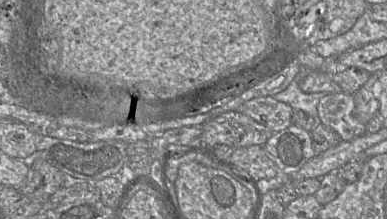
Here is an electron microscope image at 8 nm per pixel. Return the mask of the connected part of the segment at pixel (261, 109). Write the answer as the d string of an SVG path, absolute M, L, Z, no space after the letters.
M262 96L246 101L236 109L256 122L266 126L273 133L282 131L291 125L293 108L273 96Z

